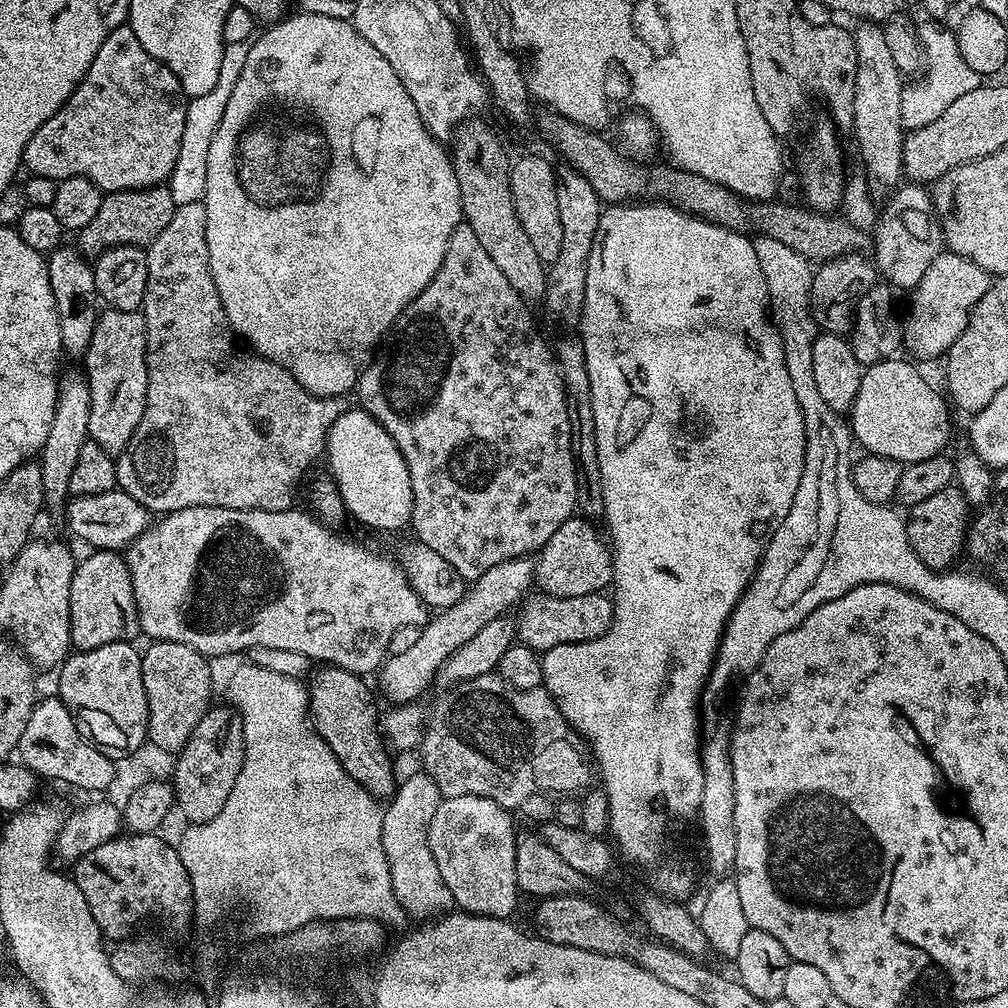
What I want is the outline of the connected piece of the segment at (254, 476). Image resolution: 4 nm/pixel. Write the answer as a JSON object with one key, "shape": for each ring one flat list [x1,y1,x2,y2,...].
{"shape":[[203,203,199,204,182,204,177,207,174,218,170,218,169,224,166,225,166,230,162,230,162,234,158,234,158,238,154,238,154,242,147,245,146,248,148,259,148,277,146,278,146,292,145,300,142,307,144,313,144,321,146,322,146,334,148,335,148,389,146,390,146,410,142,414,142,422,138,422,138,430,134,430,134,438,130,438,130,442,126,446,126,450,120,453,116,460,116,483,119,491,130,494,130,498,134,498,138,502,142,502,142,506,148,508,149,513,152,514,167,514,174,510,186,510,190,506,218,506,219,508,229,508,230,510,246,510,251,508,258,510,266,510,267,512,285,512,287,508,293,507,296,496,296,487,300,484,300,479,304,476,304,471,315,462,316,459,321,459,322,453,326,448,326,441,328,439,328,431,330,426,334,426,334,422,341,416,342,413,348,411,350,407,350,400,348,396,312,396,309,394,301,384,299,384,294,377,292,377,286,369,278,366,274,362,270,362,264,356,257,356,251,350,245,350,238,343,238,337,233,332,228,319,226,318,226,310,222,306,222,298,218,298,218,286,214,286,214,278,210,270,210,262,208,261,208,243,206,242,206,210]]}

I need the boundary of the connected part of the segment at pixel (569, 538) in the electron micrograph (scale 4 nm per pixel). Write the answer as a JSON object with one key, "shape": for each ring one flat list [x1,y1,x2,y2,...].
{"shape":[[574,514,554,534,550,534,550,542,541,546,534,556,534,584,545,596,558,598,582,598,586,594,603,593,612,583,612,550,609,541,603,535,599,536,591,528,587,519]]}

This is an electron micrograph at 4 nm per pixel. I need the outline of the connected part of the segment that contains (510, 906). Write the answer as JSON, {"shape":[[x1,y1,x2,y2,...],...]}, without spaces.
{"shape":[[481,795,441,799,428,824,427,844,457,909,473,916,511,917,520,898,516,868,518,834,511,816,509,809]]}

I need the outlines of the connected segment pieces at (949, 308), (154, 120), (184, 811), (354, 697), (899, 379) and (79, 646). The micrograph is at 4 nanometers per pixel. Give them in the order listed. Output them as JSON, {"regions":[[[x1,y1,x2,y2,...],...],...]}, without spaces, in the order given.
{"regions":[[[942,251,926,274,922,274,922,282,911,289,912,305,908,308,908,317,902,320,902,344,916,356,943,357,954,346,954,342,966,330,968,315,972,308,990,290,993,277,974,263,970,258,959,256,950,251]],[[127,26,115,28,106,42,98,46,90,70,68,101,49,120,42,122,34,138,26,142,23,167,29,168,27,171,33,176,45,176,57,182,81,176,97,184,105,194,163,185,174,170,174,162,178,162,188,101,178,78,162,62,146,54,134,30]],[[209,707,208,713,194,726,194,734,186,742,184,749,175,757,175,772,170,777,174,789,174,804,188,824,205,824,222,811,230,790,242,770,244,761,244,731,242,718,235,708]],[[331,666,317,667,311,673,311,680,312,685,309,683,306,688,308,692,308,711,312,727,316,729,316,733,323,738,326,746,330,746,330,750,334,750,342,770,346,770,346,774,350,778,354,778,354,782,358,782,374,797,391,797,398,787,398,776,392,773,392,760,388,757,389,749,386,747,386,741,382,735,382,720,378,712,376,716,376,704,372,701,367,686,364,685,365,681,352,672]],[[900,359,883,360,863,369,858,394,850,409,850,427,855,443,859,447,861,444,865,453,885,456,907,466,947,449,944,447,952,436,952,420,948,417,945,397,940,397,924,381,923,374,914,365]],[[92,550,85,560,81,559,74,570,74,578,70,582,70,638,72,648,85,652,98,646,113,644,119,640,127,641,128,635,137,631,136,603,134,590,128,573,128,563,123,555,116,550]]]}

